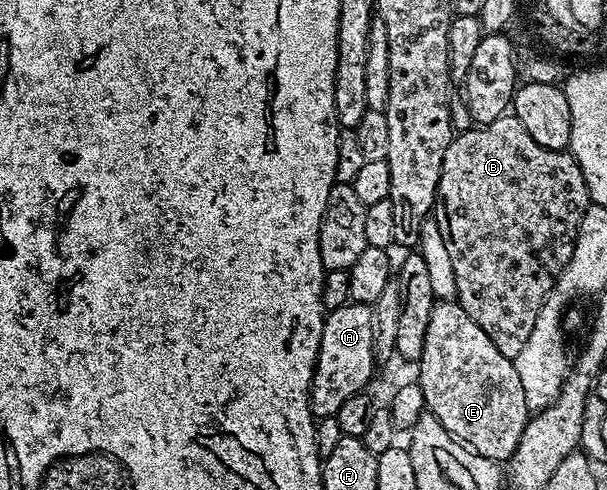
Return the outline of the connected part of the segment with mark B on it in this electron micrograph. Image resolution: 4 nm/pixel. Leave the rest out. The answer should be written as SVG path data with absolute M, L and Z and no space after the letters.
M503 114L500 118L496 118L496 122L471 126L466 132L457 133L450 141L448 150L444 154L444 166L438 183L438 199L432 216L437 220L444 236L444 243L448 246L453 273L456 274L458 304L466 311L468 318L472 318L472 322L476 322L476 326L480 326L480 330L484 330L484 334L488 334L488 338L492 338L492 346L496 346L496 350L500 350L500 354L504 354L504 358L513 361L516 354L520 354L520 350L524 350L525 344L528 343L528 338L532 334L532 326L536 326L536 318L540 314L544 302L550 297L550 291L554 289L554 284L572 258L572 250L576 246L578 237L578 227L591 203L590 191L584 182L584 174L574 155L569 150L557 152L540 146L540 142L535 142L532 139L532 134L528 134L528 130L524 130L524 126L520 126L520 122L513 114Z

